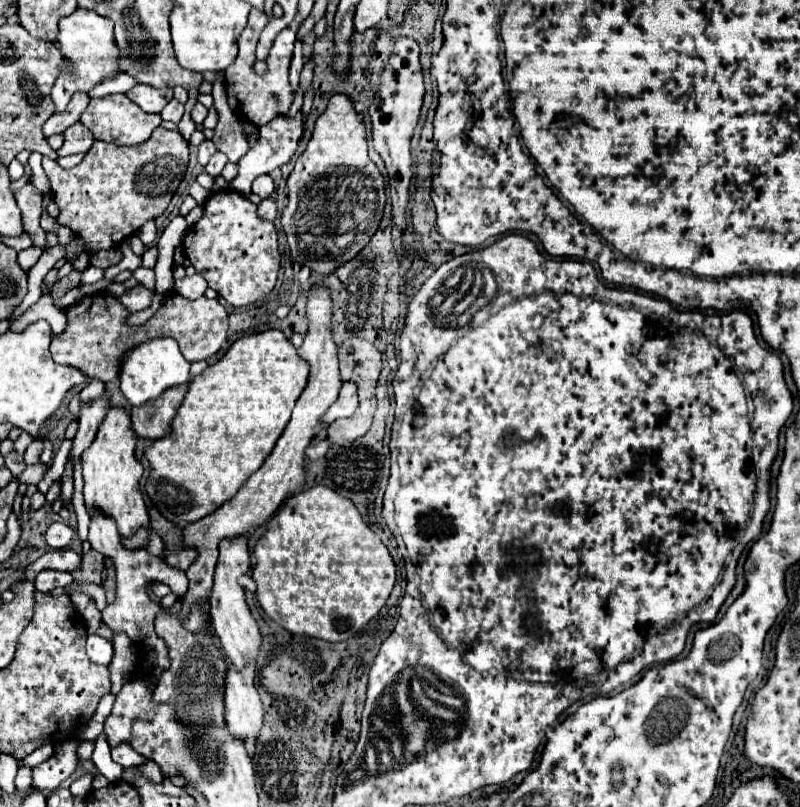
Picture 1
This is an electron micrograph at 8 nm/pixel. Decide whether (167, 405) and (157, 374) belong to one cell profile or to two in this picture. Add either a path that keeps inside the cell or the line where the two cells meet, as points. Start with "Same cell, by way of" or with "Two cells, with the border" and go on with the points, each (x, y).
Two cells, with the border (133, 406), (142, 406), (143, 403), (152, 402), (158, 399), (159, 395), (163, 394), (163, 391), (189, 382)

